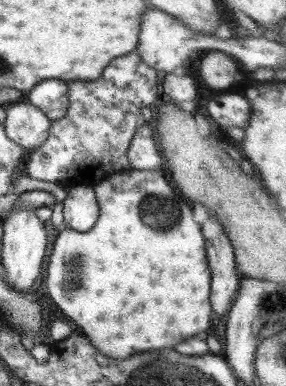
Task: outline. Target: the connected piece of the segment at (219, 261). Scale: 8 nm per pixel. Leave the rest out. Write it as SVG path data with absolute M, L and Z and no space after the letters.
M208 214L200 226L210 271L208 300L215 320L228 314L241 277L235 267L233 248L218 221Z

